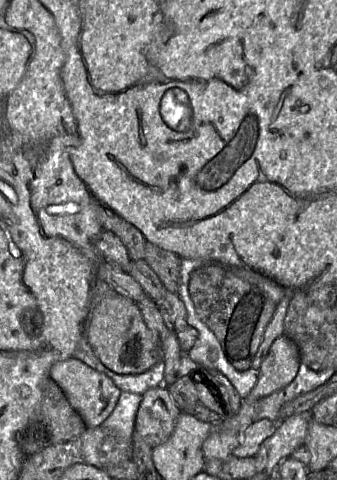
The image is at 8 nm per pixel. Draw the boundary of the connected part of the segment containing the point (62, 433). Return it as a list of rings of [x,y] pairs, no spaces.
[[[47,377],[43,382],[41,402],[20,434],[20,448],[25,455],[31,457],[49,446],[76,439],[85,429],[85,423],[70,406],[64,393],[50,377]]]

